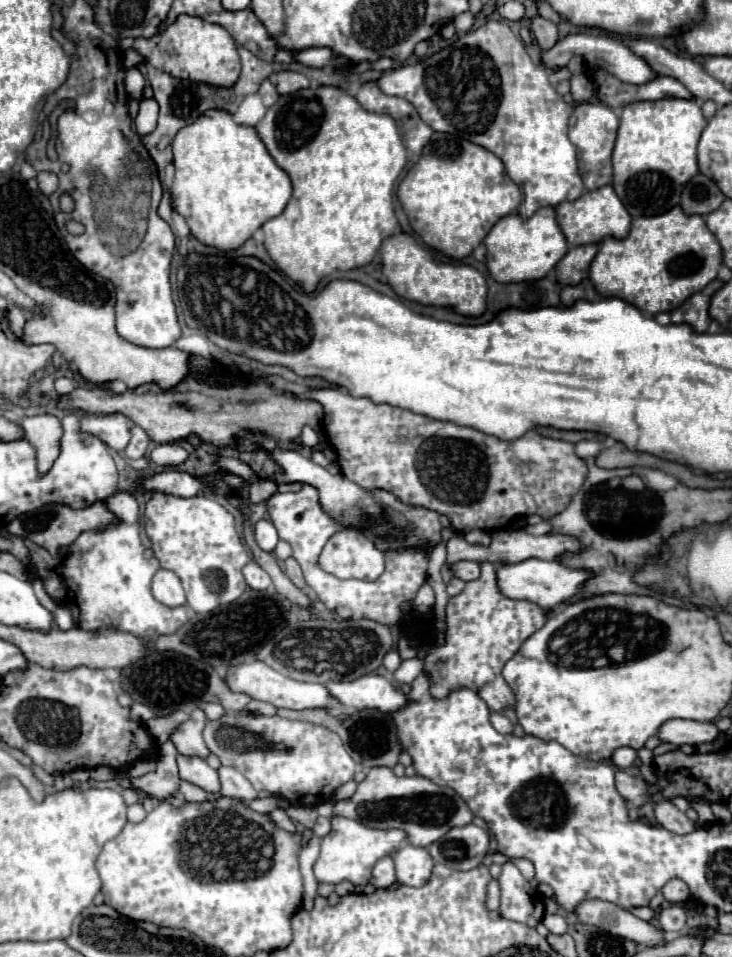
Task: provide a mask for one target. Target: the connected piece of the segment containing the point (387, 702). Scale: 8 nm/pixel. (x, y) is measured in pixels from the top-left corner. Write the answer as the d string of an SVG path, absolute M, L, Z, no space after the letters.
M366 674L352 682L328 682L326 686L348 710L374 708L384 714L394 714L412 704L406 692L392 686L392 682L380 674Z

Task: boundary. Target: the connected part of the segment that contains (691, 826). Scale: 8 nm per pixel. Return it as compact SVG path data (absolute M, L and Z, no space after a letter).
M664 800L656 802L654 812L658 824L674 834L690 834L696 830L696 824L690 822L690 818L684 812L680 812L672 802L664 802Z

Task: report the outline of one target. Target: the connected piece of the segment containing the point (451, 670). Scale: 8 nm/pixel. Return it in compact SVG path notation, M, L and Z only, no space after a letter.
M486 562L482 564L482 576L474 582L468 582L464 592L450 598L446 606L446 646L432 648L424 640L424 628L426 624L412 624L410 628L404 628L402 624L402 636L398 642L400 656L412 658L416 652L426 650L426 674L432 680L430 694L434 698L446 698L450 690L472 688L476 686L478 696L488 704L492 712L502 712L506 706L514 704L514 696L506 680L502 678L504 664L518 652L524 640L528 640L536 630L540 630L546 622L546 614L540 606L530 604L528 600L510 600L508 596L502 596L498 588L496 570L498 566L504 566L502 562Z

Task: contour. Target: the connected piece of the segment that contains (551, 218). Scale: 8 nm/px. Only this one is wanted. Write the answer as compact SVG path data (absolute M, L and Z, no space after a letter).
M540 208L530 218L520 218L518 214L504 216L494 224L494 228L484 238L488 272L496 282L530 282L544 278L558 260L568 252L564 234L558 228L554 208Z

